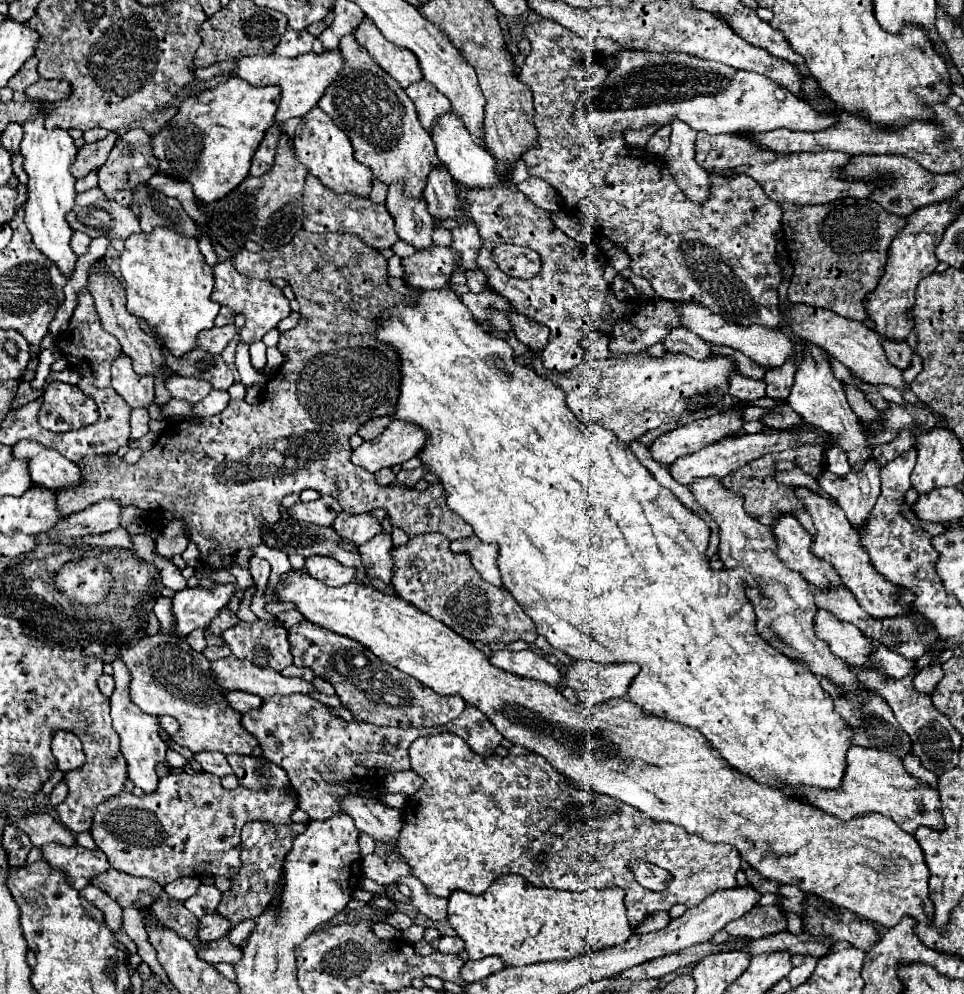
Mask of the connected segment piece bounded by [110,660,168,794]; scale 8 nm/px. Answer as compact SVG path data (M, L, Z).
M114 660L112 662L114 668L114 680L116 680L116 690L110 696L110 716L112 716L112 726L120 736L120 748L122 754L128 762L128 778L134 782L134 786L142 788L144 794L150 794L156 790L160 776L156 774L156 766L166 762L166 744L158 734L160 722L156 716L148 716L144 712L140 712L136 708L136 704L132 704L130 694L128 694L128 682L130 682L130 674L128 668L124 666L122 660Z

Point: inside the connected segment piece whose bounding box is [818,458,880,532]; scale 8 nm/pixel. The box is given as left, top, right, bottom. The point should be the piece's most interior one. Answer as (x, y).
(856, 493)

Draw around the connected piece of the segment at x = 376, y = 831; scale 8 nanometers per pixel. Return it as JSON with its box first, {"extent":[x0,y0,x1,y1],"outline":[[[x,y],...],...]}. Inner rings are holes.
{"extent":[340,794,402,846],"outline":[[[360,794],[346,796],[344,800],[340,800],[340,804],[344,804],[344,812],[354,820],[360,832],[370,834],[374,840],[384,840],[396,846],[396,836],[402,826],[400,810],[382,806],[374,798]]]}

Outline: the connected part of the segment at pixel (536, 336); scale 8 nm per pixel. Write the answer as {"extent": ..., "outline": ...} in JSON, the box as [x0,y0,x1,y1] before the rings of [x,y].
{"extent":[510,314,548,350],"outline":[[[512,314],[510,316],[514,334],[520,342],[524,342],[528,348],[538,348],[542,350],[548,342],[548,328],[542,324],[536,324],[534,320],[528,320],[524,314]]]}

